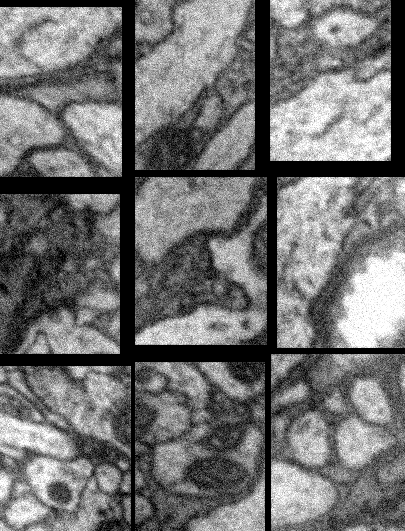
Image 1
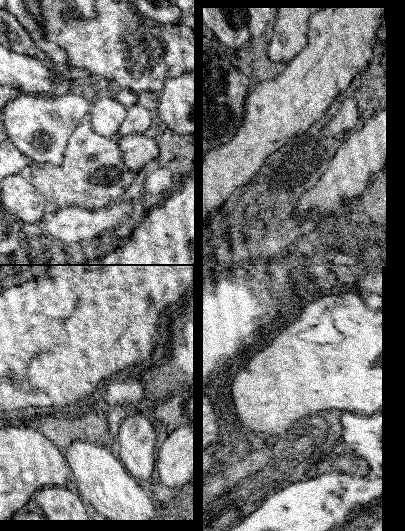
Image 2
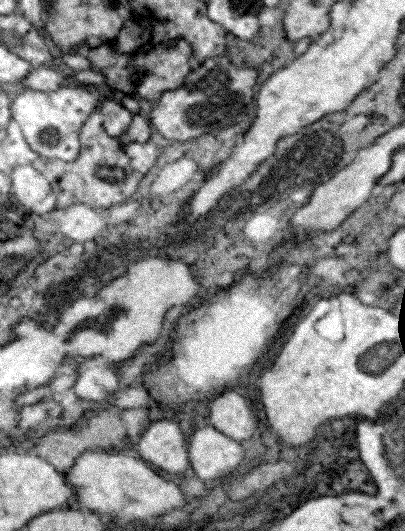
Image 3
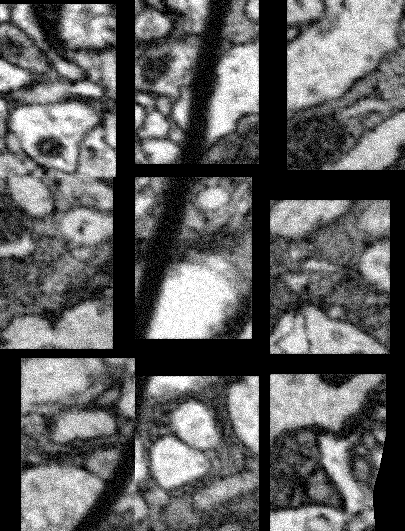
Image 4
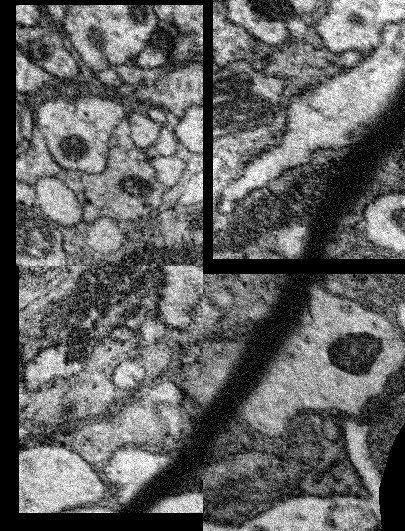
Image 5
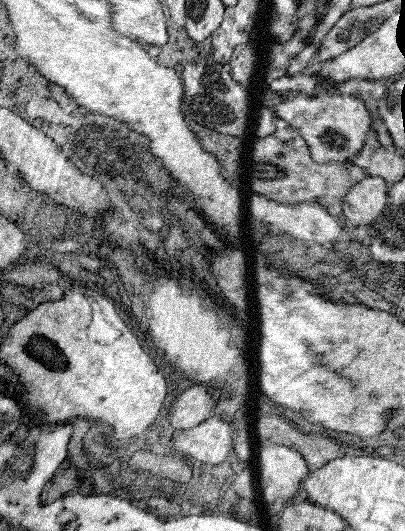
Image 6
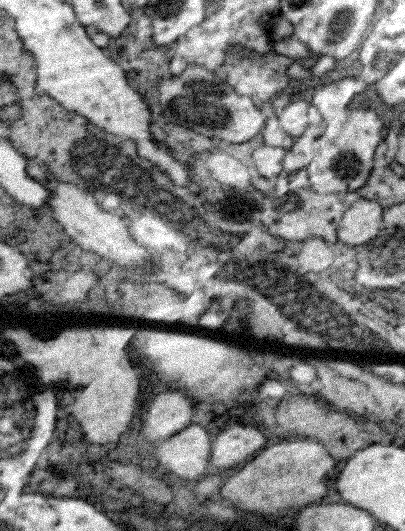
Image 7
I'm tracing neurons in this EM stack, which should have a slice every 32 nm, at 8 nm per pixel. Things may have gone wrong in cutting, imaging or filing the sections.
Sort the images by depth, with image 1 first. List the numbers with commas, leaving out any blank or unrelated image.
1, 2, 6, 4, 3, 5, 7

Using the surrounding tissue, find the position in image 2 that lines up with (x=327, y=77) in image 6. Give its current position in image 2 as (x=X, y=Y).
(x=34, y=75)

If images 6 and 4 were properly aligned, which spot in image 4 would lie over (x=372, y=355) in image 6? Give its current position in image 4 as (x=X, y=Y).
(x=67, y=366)

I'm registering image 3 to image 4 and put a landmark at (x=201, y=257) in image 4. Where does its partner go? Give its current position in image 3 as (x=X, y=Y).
(x=248, y=284)

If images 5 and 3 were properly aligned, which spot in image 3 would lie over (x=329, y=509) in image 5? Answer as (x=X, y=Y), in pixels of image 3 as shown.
(x=341, y=509)

